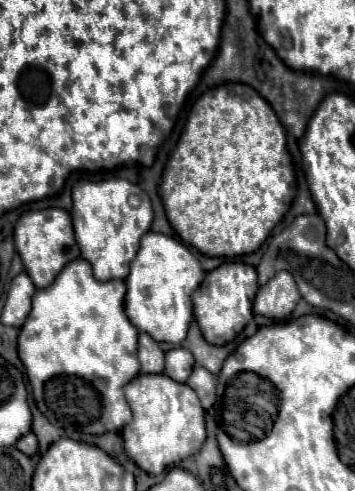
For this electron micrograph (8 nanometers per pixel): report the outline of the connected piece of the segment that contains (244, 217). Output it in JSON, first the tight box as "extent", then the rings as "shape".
{"extent":[160,84,296,256],"shape":[[[222,84],[218,88],[212,88],[208,92],[204,92],[196,104],[192,106],[190,114],[188,114],[188,122],[186,128],[180,136],[180,146],[176,146],[174,154],[170,156],[168,168],[162,174],[162,184],[160,184],[160,196],[166,208],[166,216],[172,224],[172,228],[178,232],[178,236],[192,244],[196,250],[200,250],[206,256],[242,256],[242,254],[252,254],[260,248],[260,244],[268,238],[268,234],[272,232],[272,228],[282,220],[282,216],[288,212],[294,196],[296,196],[296,178],[294,178],[294,168],[292,168],[292,158],[288,154],[286,148],[286,132],[278,120],[278,116],[274,114],[274,110],[270,108],[270,104],[248,84]]]}

